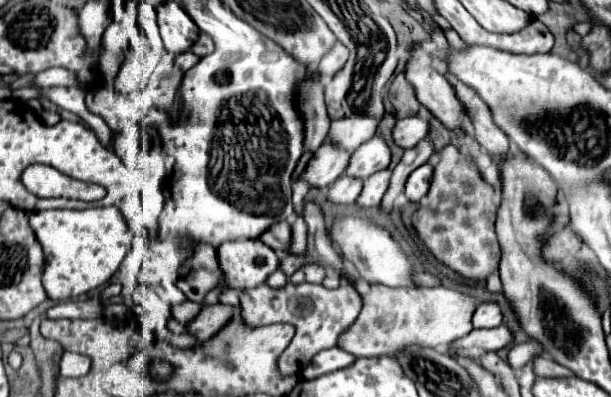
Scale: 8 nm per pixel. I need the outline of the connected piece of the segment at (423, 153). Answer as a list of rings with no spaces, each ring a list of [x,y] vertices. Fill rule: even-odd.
[[[430,137],[422,139],[416,147],[404,151],[402,161],[394,167],[392,181],[390,181],[390,189],[388,189],[386,197],[382,199],[382,207],[384,207],[384,209],[392,209],[394,199],[404,191],[404,185],[406,185],[408,175],[410,175],[414,169],[418,169],[420,165],[424,165],[424,163],[430,159],[432,153],[434,153],[434,143],[430,141]]]

